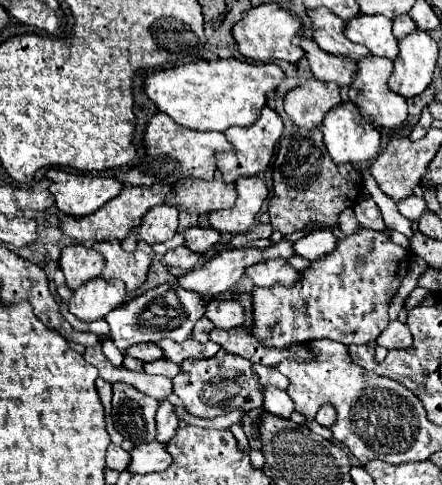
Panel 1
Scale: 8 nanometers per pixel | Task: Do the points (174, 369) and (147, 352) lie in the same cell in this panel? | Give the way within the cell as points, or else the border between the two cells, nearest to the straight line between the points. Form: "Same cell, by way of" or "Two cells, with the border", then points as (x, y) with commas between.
Two cells, with the border (144, 363), (154, 362), (155, 360), (160, 360), (164, 357)

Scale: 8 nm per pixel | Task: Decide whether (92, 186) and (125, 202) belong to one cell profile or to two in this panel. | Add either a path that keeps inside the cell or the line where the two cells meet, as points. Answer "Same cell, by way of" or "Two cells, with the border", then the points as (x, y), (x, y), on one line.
Two cells, with the border (90, 216), (97, 210), (102, 209), (115, 196), (118, 196), (121, 190), (123, 190), (124, 185)

